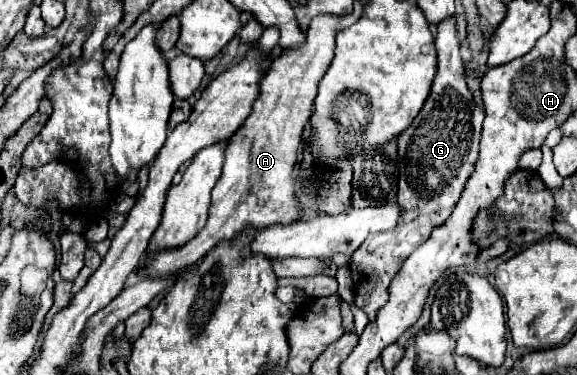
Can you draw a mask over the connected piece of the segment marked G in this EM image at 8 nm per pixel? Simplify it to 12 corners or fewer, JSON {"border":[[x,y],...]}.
{"border":[[456,19],[398,135],[394,231],[350,257],[370,321],[404,259],[448,219],[476,167],[484,111],[466,87]]}

